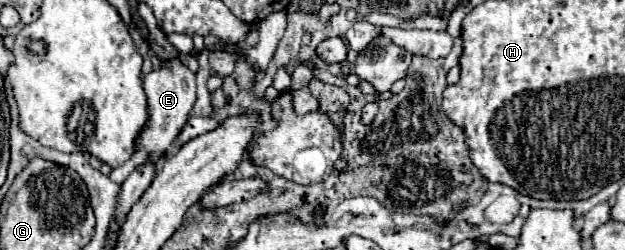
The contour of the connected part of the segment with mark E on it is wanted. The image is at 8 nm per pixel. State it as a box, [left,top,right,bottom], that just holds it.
[108,59,196,183]

